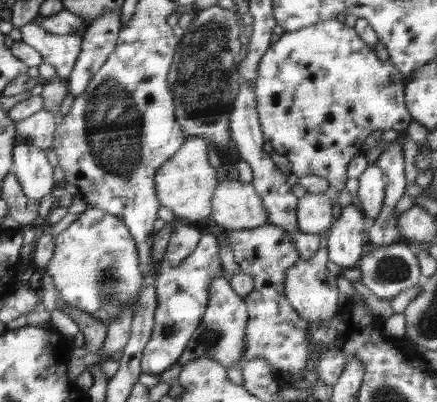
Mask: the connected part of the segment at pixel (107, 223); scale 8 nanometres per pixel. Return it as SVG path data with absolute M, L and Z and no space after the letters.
M88 206L57 236L54 255L45 271L51 276L56 296L63 303L107 325L113 323L125 307L133 307L135 311L141 287L145 283L139 249L131 230L120 217L92 206Z

